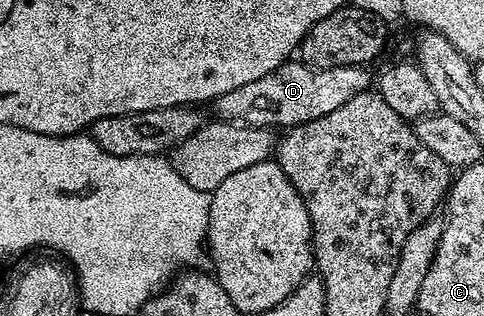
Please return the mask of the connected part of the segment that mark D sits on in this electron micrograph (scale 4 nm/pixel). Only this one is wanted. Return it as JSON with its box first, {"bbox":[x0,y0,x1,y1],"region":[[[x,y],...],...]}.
{"bbox":[215,61,371,129],"region":[[[290,61],[285,63],[282,67],[276,67],[274,71],[271,73],[267,73],[267,77],[259,77],[259,81],[251,81],[251,85],[243,85],[239,89],[231,89],[231,93],[223,93],[222,95],[215,100],[215,107],[217,107],[217,111],[222,120],[225,121],[240,121],[242,123],[246,123],[248,127],[267,127],[270,129],[278,129],[277,127],[281,127],[280,129],[288,129],[291,127],[298,127],[300,123],[310,123],[311,121],[315,121],[319,117],[327,117],[327,113],[331,113],[335,109],[339,109],[339,105],[343,105],[347,101],[351,101],[351,97],[355,97],[359,93],[363,93],[364,91],[370,90],[371,87],[371,79],[369,83],[369,71],[370,68],[368,66],[363,67],[322,67],[320,69],[314,69],[304,62],[301,61]]]}

